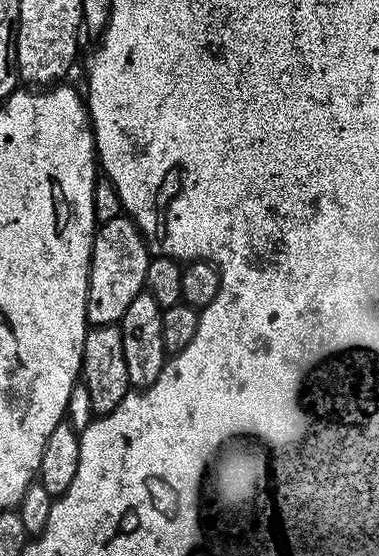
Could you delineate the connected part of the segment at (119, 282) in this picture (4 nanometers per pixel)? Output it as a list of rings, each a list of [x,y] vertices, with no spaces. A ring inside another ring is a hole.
[[[127,215],[110,219],[96,231],[92,248],[92,266],[88,276],[86,315],[89,326],[115,325],[126,315],[126,307],[134,303],[139,293],[145,292],[150,260],[149,242],[136,222]]]

